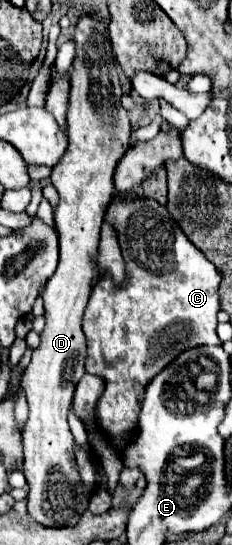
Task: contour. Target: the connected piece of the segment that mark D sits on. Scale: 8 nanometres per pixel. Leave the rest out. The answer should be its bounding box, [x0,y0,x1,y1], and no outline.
[21,16,131,526]

